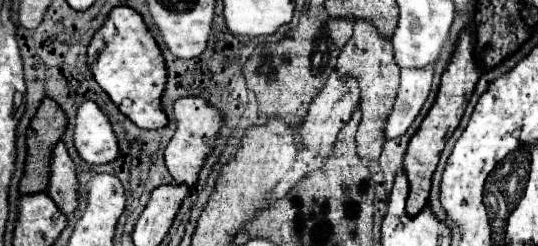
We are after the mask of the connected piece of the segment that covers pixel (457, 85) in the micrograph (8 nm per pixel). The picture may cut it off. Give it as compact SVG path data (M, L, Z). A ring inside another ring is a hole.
M463 29L459 33L453 57L451 57L451 61L449 61L449 65L447 65L447 69L445 69L445 73L441 77L441 87L439 87L437 99L435 99L431 111L427 113L427 117L423 119L419 131L411 137L409 149L407 149L407 155L405 155L405 173L407 173L409 185L411 185L411 191L409 191L409 197L407 197L407 213L411 217L417 215L427 203L427 197L429 197L429 191L431 191L431 179L433 179L433 173L437 169L441 151L443 151L447 139L457 129L457 125L459 125L459 121L461 121L461 117L465 113L467 101L469 101L481 73L483 73L483 69L479 67L479 63L475 61L475 55L473 55L471 31Z

